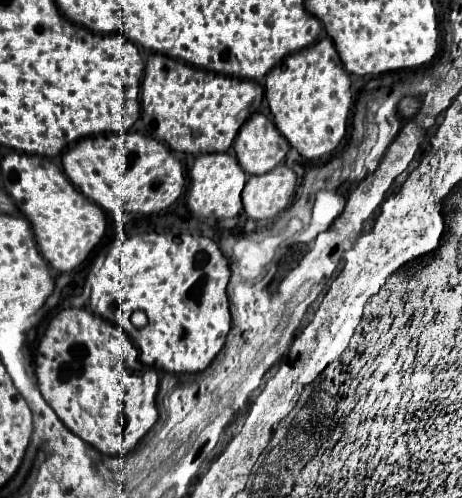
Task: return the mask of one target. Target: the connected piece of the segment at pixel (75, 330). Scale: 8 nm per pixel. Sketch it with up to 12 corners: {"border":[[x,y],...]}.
{"border":[[67,307],[37,387],[69,431],[127,455],[159,377],[119,327]]}

